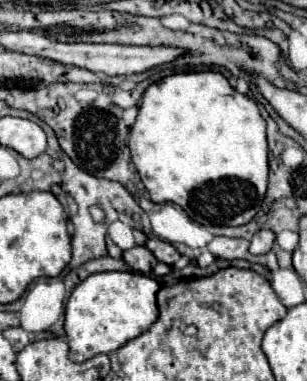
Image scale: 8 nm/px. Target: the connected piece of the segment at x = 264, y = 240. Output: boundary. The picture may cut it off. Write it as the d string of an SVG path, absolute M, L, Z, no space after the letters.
M259 230L251 240L251 254L267 254L275 244L275 234L271 230Z

